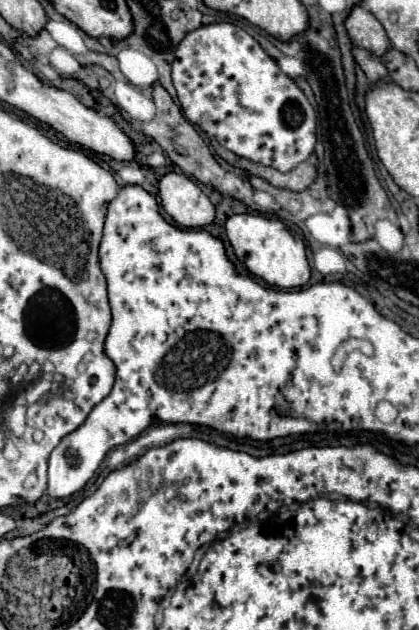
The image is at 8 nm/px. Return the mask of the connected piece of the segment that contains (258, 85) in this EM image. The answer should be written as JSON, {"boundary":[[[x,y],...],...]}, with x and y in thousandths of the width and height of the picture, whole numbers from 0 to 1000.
{"boundary":[[[516,35],[444,54],[415,83],[411,130],[444,187],[568,248],[659,267],[668,273],[687,273],[726,257],[749,238],[754,181],[745,165],[702,133],[702,127],[692,127],[625,79],[625,73],[558,38]]]}

